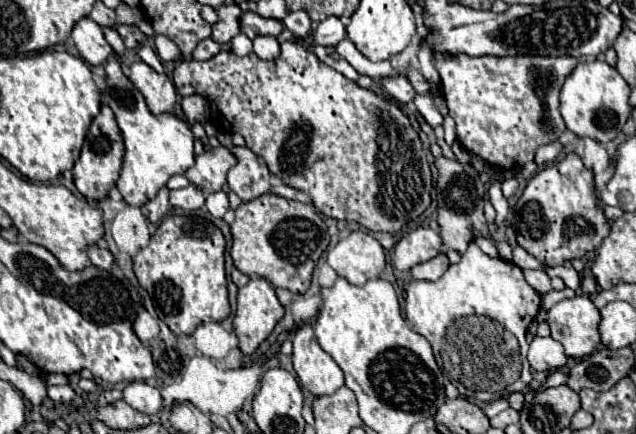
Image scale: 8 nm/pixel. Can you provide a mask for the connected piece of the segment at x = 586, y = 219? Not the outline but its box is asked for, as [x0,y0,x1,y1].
[512,153,612,265]

